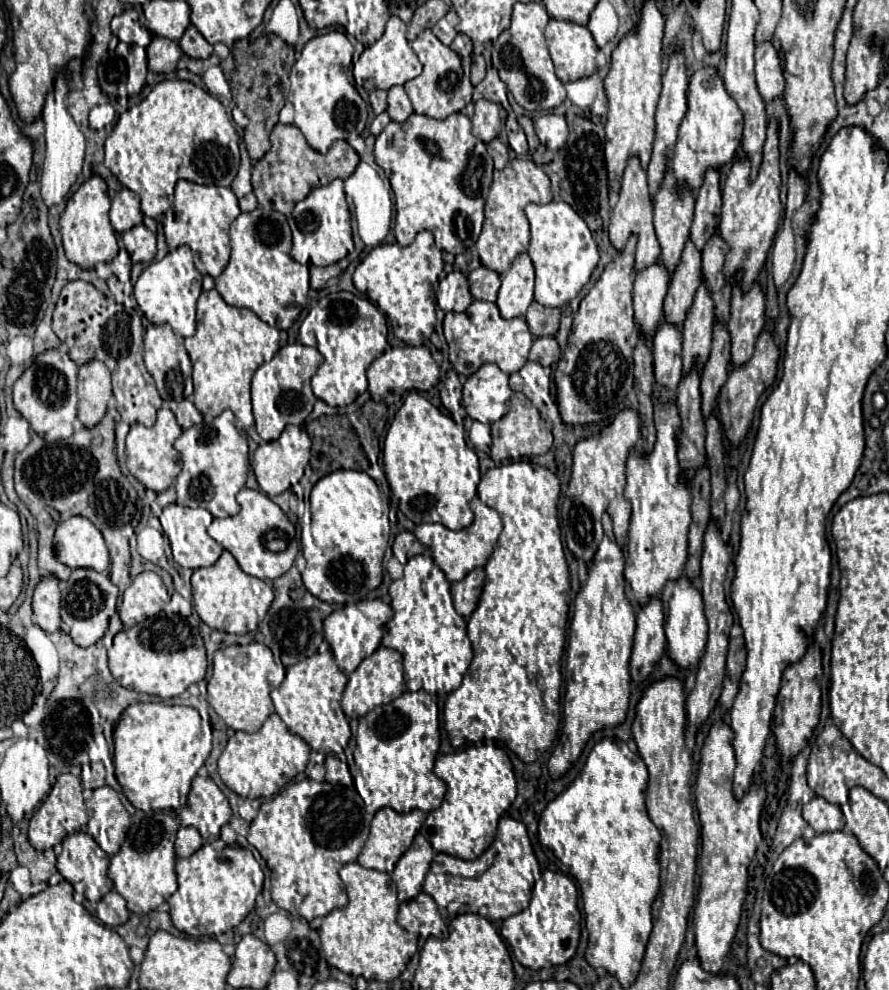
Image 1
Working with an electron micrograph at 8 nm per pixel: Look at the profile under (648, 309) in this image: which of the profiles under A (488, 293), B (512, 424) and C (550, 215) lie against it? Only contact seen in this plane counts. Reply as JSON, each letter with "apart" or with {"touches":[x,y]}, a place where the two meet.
{"A":"apart","B":"apart","C":"apart"}

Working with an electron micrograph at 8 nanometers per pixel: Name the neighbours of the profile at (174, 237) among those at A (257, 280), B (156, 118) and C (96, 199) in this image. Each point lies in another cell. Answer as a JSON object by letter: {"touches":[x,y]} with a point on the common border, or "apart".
{"A":{"touches":[229,246]},"B":{"touches":[192,182]},"C":"apart"}

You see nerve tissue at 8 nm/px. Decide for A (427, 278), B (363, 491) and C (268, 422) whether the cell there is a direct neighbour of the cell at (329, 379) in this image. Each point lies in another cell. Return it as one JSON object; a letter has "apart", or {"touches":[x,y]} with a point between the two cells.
{"A":{"touches":[380,310]},"B":"apart","C":{"touches":[317,368]}}

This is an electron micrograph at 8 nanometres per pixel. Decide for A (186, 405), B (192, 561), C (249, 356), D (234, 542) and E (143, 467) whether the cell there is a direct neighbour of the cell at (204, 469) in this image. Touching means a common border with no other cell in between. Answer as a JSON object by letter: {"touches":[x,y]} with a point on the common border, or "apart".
{"A":{"touches":[194,426]},"B":{"touches":[195,507]},"C":{"touches":[234,419]},"D":{"touches":[238,504]},"E":{"touches":[180,456]}}

